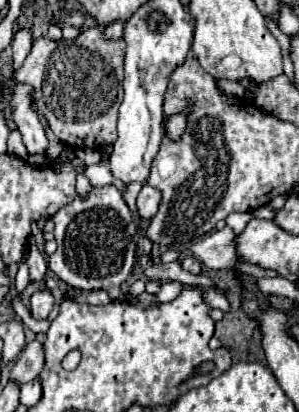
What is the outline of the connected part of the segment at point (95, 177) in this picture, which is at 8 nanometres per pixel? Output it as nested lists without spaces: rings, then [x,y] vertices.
[[[101,162],[101,164],[93,164],[93,166],[89,166],[89,168],[85,170],[85,176],[87,176],[89,182],[91,182],[93,186],[97,186],[97,188],[111,184],[111,186],[119,188],[121,192],[125,192],[125,184],[123,184],[121,180],[117,180],[117,178],[111,174],[111,168],[109,168],[107,162]]]

